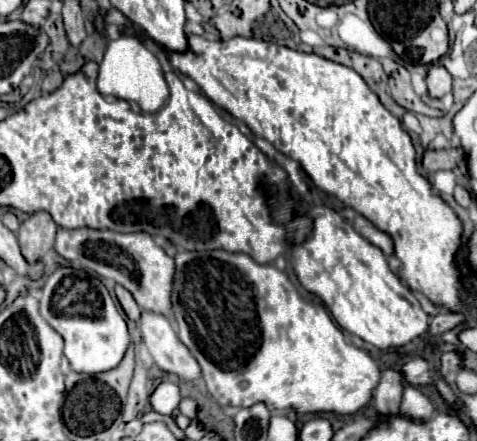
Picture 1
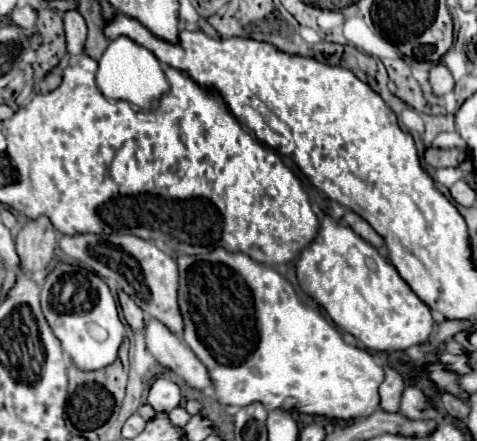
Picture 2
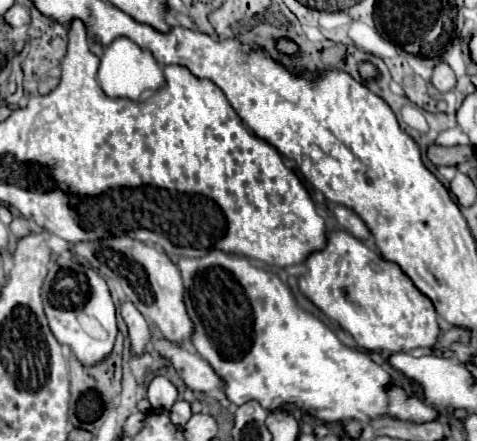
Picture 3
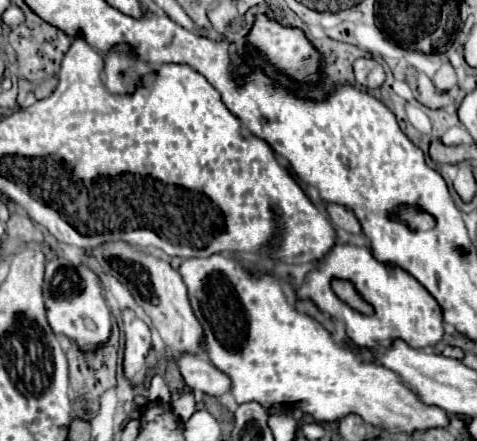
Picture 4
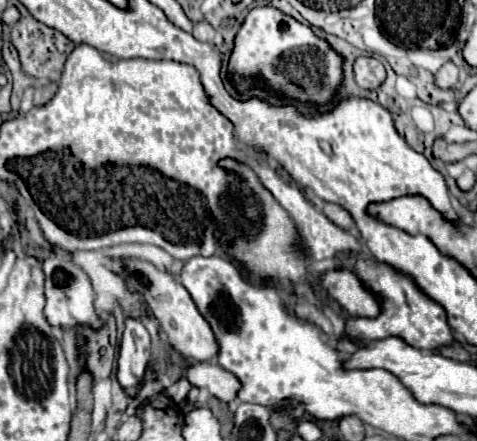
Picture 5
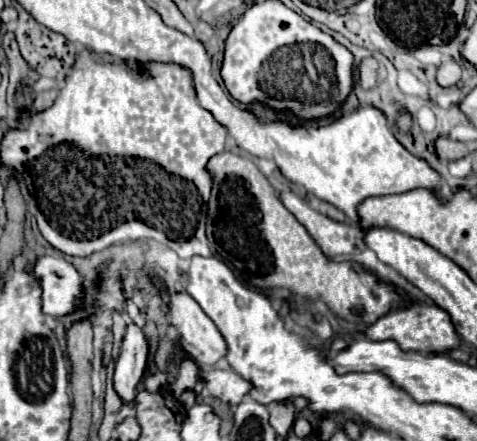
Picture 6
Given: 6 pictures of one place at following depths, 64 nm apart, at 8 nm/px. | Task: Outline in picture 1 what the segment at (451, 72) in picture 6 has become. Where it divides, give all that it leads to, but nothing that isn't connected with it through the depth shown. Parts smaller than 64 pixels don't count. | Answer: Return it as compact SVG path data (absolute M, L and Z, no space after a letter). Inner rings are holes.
M432 64L426 84L428 84L428 92L432 98L442 98L444 94L452 90L452 76L442 64Z

